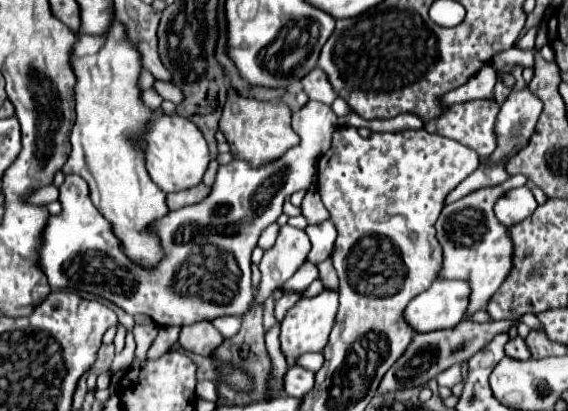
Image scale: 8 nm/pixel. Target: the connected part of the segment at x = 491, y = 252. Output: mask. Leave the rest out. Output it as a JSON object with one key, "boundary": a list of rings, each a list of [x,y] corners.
{"boundary":[[[483,188],[479,192],[471,192],[469,196],[447,204],[435,224],[437,240],[443,246],[443,280],[467,280],[471,284],[471,302],[467,316],[485,308],[491,294],[503,284],[503,278],[509,276],[513,268],[513,244],[509,236],[509,228],[503,226],[495,214],[493,204],[503,194],[497,188]]]}

